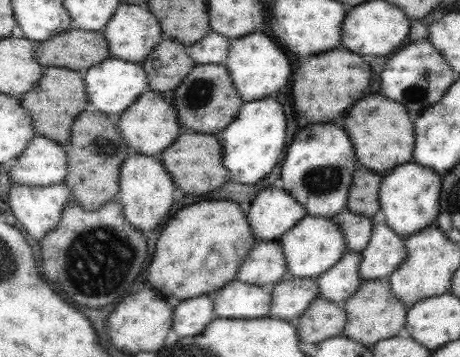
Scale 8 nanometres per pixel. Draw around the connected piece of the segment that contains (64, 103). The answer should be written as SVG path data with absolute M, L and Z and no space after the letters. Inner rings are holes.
M47 66L42 69L36 84L18 98L20 106L29 114L35 136L47 137L61 147L68 145L68 129L73 118L88 108L83 73L71 69Z

